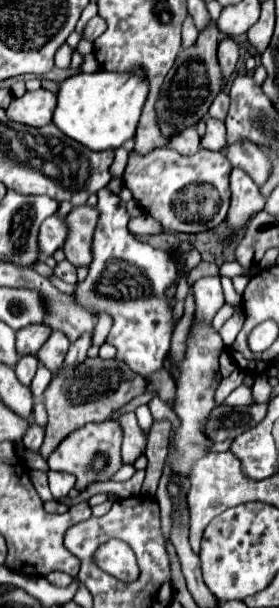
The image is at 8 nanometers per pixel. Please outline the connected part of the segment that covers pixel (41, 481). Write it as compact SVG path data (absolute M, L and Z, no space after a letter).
M31 470L30 479L38 492L38 495L43 501L49 501L54 499L50 490L48 489L48 478L44 471Z

